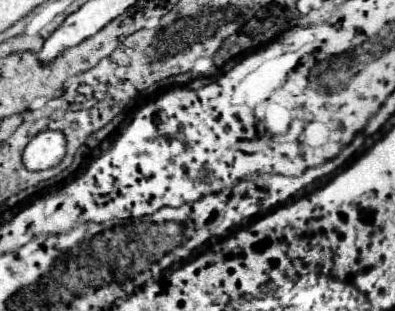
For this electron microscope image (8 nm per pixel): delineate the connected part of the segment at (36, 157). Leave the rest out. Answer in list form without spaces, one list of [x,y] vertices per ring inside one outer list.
[[[43,131],[35,135],[23,153],[23,165],[29,171],[43,171],[55,167],[65,157],[65,135],[59,131]]]

